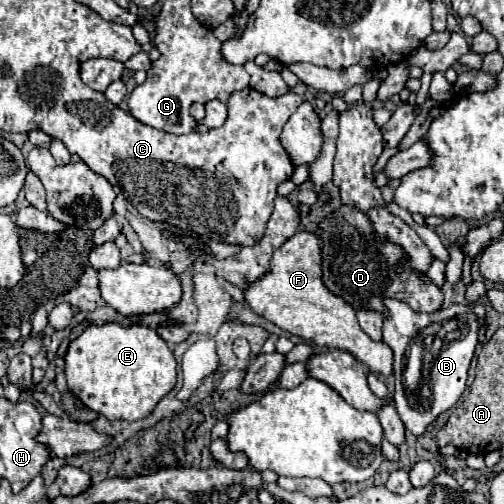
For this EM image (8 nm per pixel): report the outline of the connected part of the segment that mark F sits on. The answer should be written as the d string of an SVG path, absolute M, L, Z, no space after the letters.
M300 228L288 242L284 242L272 256L270 270L256 282L244 288L244 302L258 316L274 322L278 328L316 342L316 346L342 348L354 354L374 374L392 376L394 354L386 342L376 342L360 330L356 310L344 298L332 294L322 282L320 270L320 238L316 232Z

